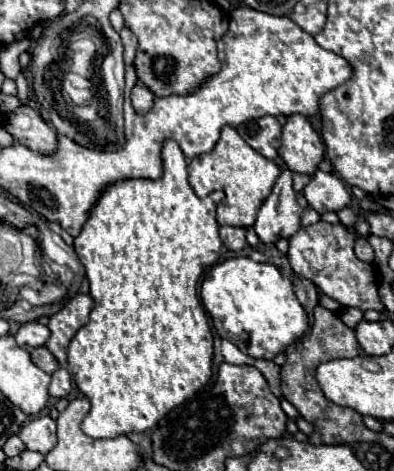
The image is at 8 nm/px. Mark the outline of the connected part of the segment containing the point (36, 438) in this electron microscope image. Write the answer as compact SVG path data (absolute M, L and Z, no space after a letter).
M41 415L23 425L19 437L23 439L29 451L39 451L47 455L57 443L57 425L49 415Z

